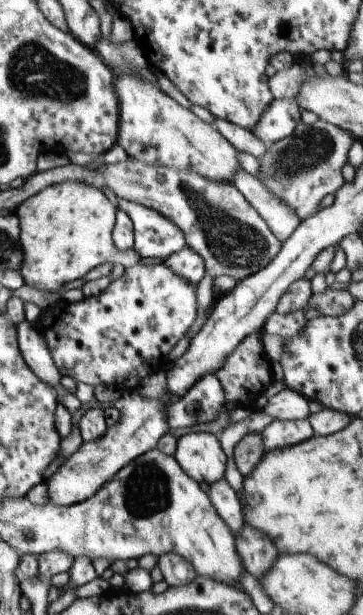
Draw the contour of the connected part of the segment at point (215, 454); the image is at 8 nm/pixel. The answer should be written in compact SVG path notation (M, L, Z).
M189 433L178 439L174 457L189 478L197 482L213 482L224 479L227 457L218 435Z

